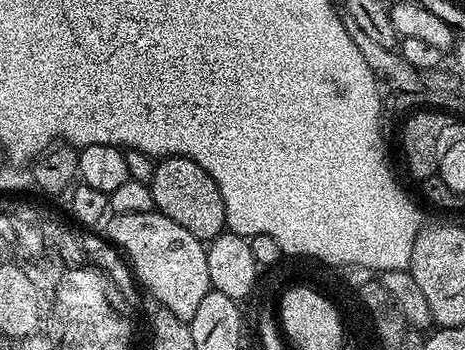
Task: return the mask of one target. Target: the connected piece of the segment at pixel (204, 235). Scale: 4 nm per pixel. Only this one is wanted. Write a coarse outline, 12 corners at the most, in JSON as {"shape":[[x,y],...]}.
{"shape":[[164,157],[154,209],[209,243],[226,229],[216,179],[187,157]]}

